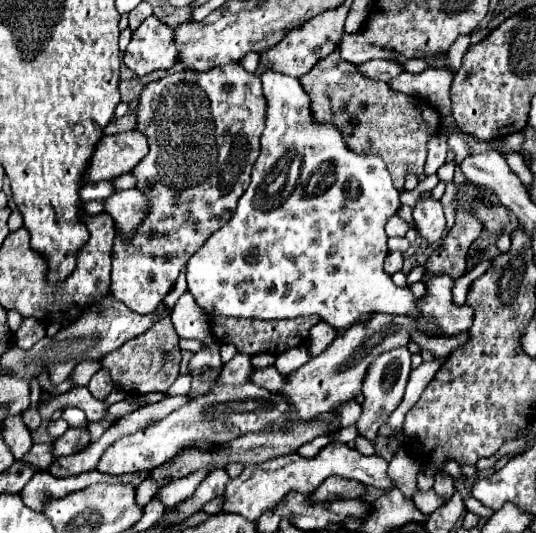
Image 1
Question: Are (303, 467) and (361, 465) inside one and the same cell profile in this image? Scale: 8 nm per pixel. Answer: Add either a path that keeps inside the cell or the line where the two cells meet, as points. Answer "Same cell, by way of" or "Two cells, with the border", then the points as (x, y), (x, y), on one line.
Same cell, by way of (332, 462)

